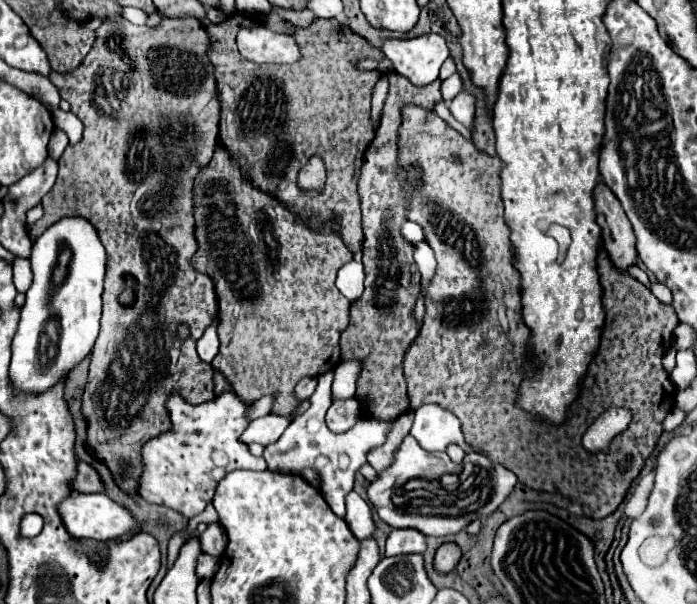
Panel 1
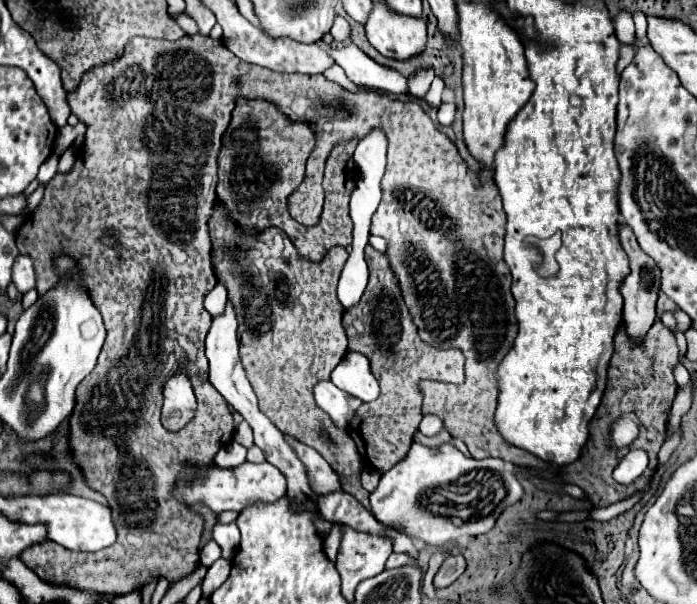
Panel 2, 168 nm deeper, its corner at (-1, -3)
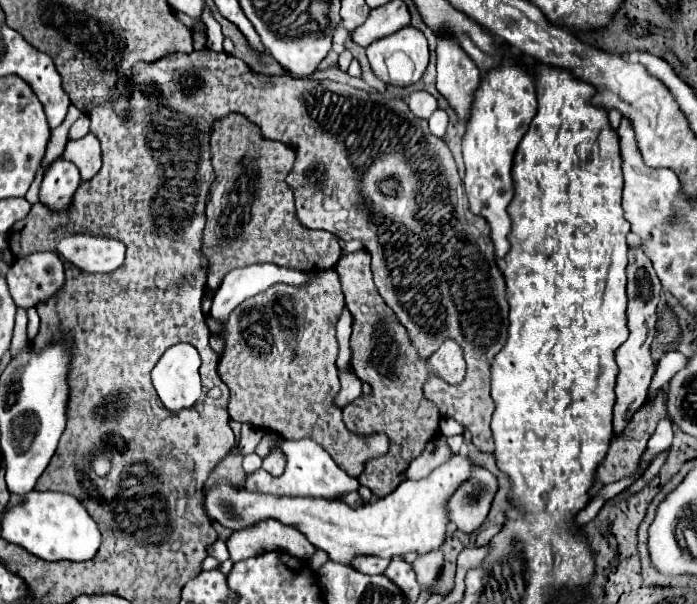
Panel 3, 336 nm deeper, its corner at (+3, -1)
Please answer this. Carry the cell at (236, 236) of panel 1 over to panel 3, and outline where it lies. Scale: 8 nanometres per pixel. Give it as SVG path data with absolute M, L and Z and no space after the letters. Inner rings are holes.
M335 268L315 272L309 286L275 284L271 286L271 292L247 298L227 320L227 354L223 354L219 360L217 372L231 390L229 416L233 420L247 422L257 428L267 428L285 440L311 438L331 454L341 470L357 478L369 458L383 456L387 452L389 440L385 434L363 438L349 432L343 424L341 410L331 402L333 394L339 392L339 376L335 368L339 344L335 338L335 324L343 304L345 300L341 282Z

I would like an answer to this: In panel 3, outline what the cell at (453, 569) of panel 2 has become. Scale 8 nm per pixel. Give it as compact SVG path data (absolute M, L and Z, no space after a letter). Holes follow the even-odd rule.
M441 550L427 552L427 554L419 556L413 562L413 570L417 574L417 582L423 588L431 588L431 586L437 584L437 578L441 574L441 568L443 568L443 552Z

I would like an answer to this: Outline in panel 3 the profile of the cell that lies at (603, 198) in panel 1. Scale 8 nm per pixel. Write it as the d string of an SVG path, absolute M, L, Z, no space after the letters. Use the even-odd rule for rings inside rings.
M629 248L629 264L627 264L627 326L629 326L629 338L617 348L615 352L615 362L619 366L619 376L617 376L617 402L613 408L613 430L619 434L623 426L627 424L627 418L647 400L647 390L651 384L651 378L655 374L653 358L651 358L651 342L655 334L655 322L657 322L657 304L661 300L661 282L651 266L651 260L643 254L641 248Z

